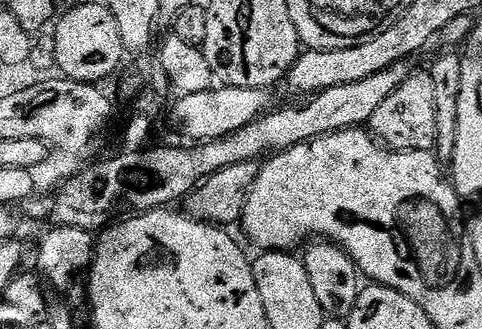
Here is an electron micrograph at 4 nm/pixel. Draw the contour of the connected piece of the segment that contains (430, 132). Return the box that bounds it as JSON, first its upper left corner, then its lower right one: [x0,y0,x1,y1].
[369,71,437,152]

